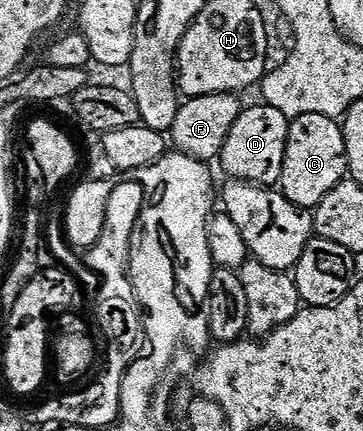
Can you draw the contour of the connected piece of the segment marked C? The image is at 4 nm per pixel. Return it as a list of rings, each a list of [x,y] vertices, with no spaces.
[[[306,113],[305,116],[290,120],[283,172],[278,186],[294,207],[313,209],[338,183],[343,182],[347,174],[343,128],[336,120],[318,113]]]

